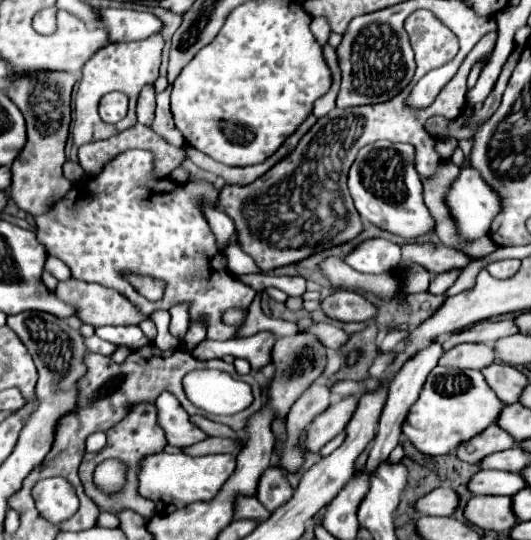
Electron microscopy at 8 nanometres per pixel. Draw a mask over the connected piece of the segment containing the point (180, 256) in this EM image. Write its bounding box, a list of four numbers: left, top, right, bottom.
[35,149,255,341]

